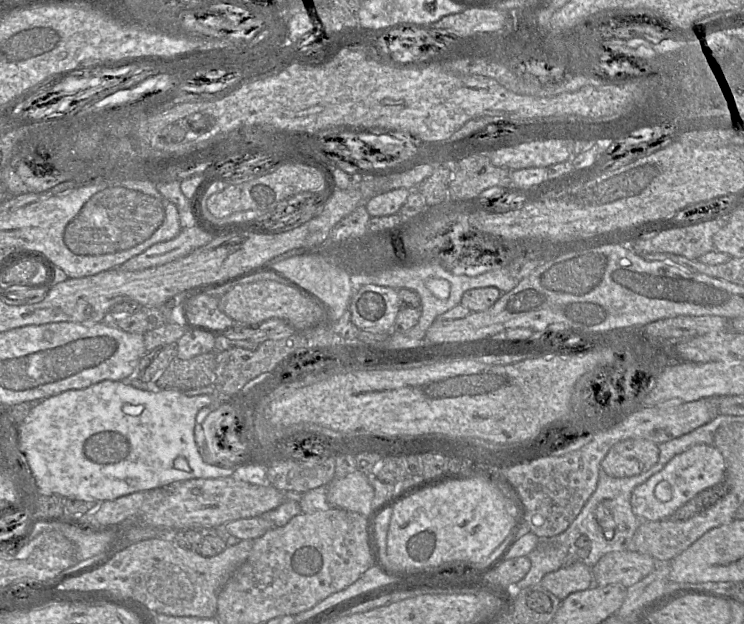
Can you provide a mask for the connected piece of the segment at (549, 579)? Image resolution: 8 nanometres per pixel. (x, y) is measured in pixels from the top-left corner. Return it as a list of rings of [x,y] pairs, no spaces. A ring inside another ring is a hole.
[[[578,560],[568,567],[562,566],[546,574],[540,583],[560,600],[564,600],[571,593],[594,586],[594,577],[591,568]]]

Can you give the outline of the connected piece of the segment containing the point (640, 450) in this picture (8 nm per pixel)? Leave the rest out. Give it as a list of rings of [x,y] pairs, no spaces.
[[[626,439],[610,448],[601,462],[601,469],[616,478],[638,476],[652,468],[659,459],[659,447],[654,442]]]

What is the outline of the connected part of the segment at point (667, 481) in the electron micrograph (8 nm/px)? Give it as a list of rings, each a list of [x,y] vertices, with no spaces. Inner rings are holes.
[[[695,445],[674,456],[665,467],[638,485],[631,495],[633,512],[642,521],[671,518],[674,513],[702,491],[725,481],[726,464],[722,453],[714,445]]]

